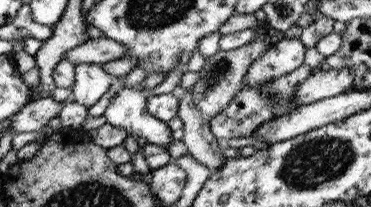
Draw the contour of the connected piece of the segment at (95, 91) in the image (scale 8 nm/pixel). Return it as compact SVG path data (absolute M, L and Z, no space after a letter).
M80 63L73 66L74 80L71 86L71 101L89 108L110 86L112 77L99 64Z

